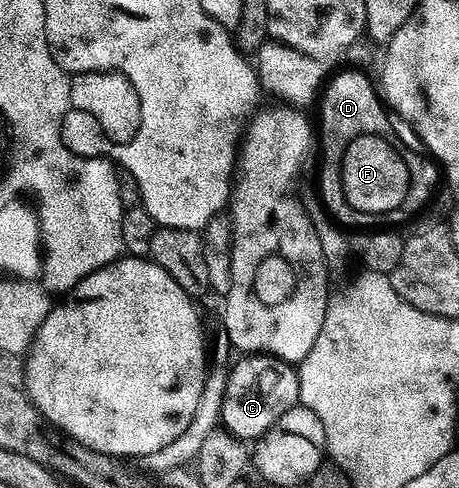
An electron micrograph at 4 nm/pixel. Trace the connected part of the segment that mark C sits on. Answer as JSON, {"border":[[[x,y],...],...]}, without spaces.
{"border":[[[257,353],[242,356],[238,363],[229,367],[229,378],[227,380],[226,395],[223,396],[221,425],[227,431],[236,435],[241,440],[250,438],[261,439],[271,433],[277,427],[280,416],[288,412],[298,402],[298,372],[291,363],[285,362],[283,358],[276,358],[272,354]]]}

